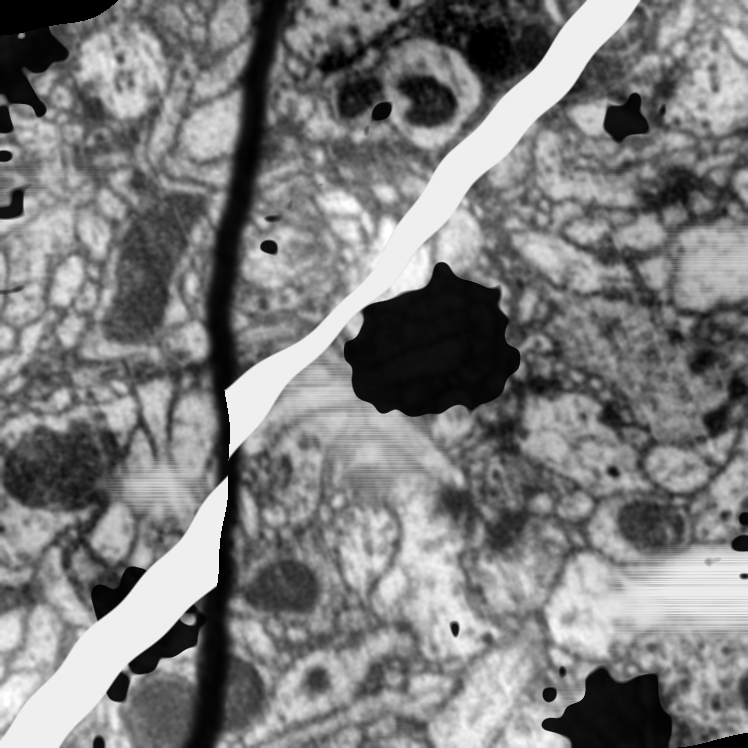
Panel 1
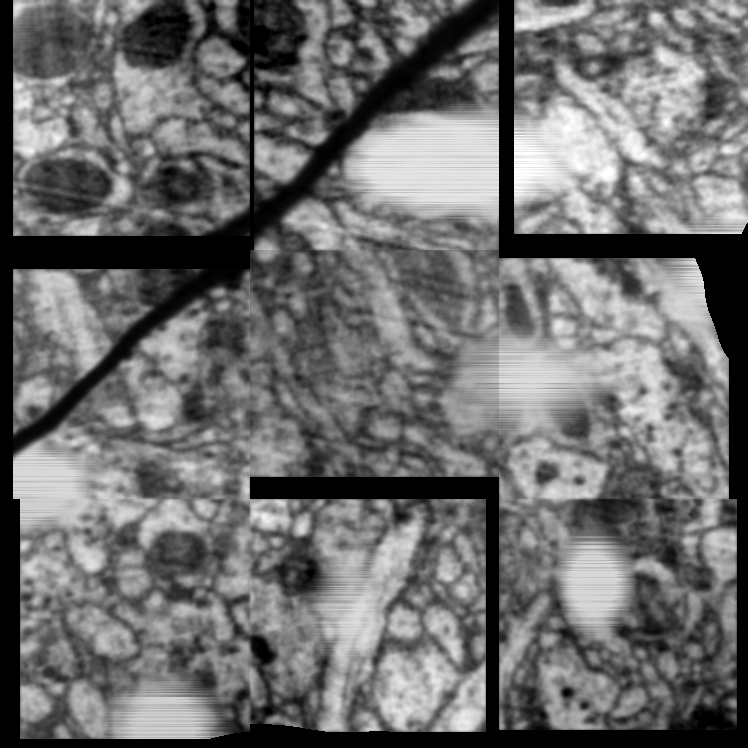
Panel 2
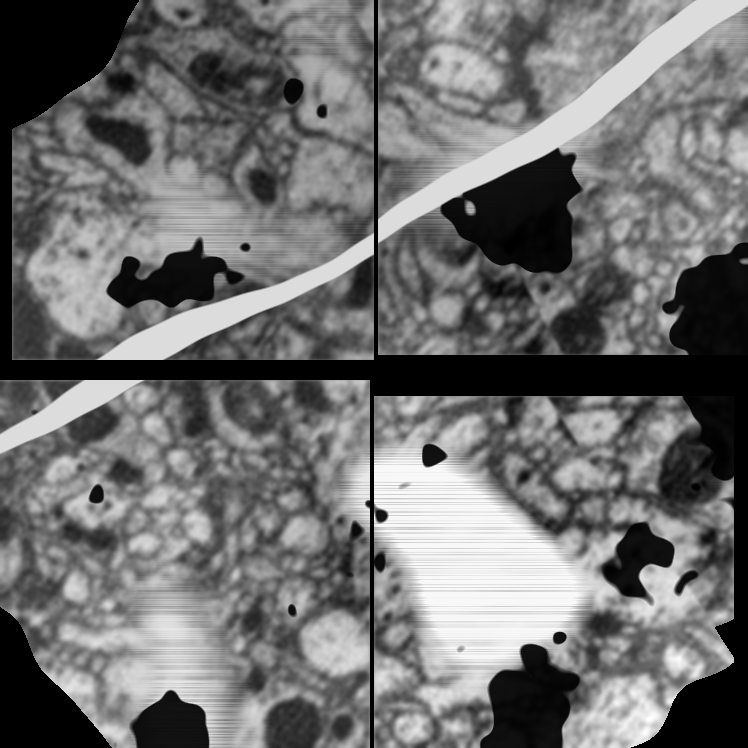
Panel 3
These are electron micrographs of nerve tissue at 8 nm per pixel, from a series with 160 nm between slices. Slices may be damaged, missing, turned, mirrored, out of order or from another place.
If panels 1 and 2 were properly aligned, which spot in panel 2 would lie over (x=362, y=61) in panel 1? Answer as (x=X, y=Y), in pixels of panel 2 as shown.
(x=597, y=402)

